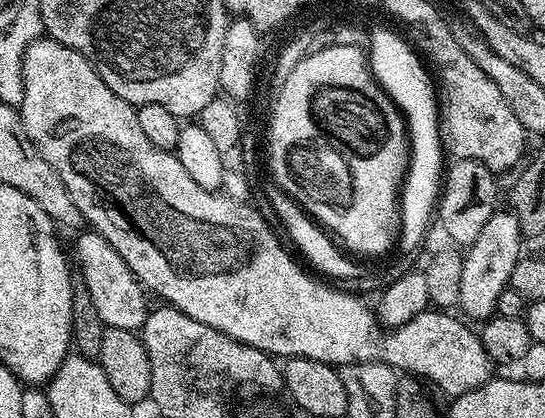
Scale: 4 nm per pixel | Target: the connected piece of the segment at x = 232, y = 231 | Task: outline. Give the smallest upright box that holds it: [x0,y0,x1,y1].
[21,36,493,399]

